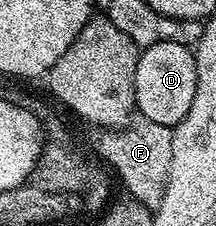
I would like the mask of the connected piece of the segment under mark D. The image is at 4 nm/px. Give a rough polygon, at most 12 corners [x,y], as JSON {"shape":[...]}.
{"shape":[[177,42],[143,47],[139,117],[176,127],[190,112],[196,56]]}

